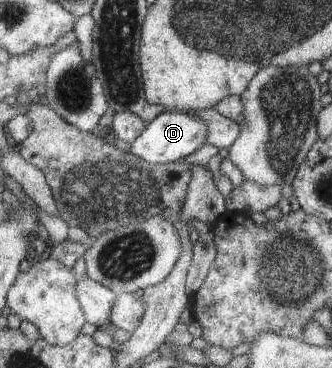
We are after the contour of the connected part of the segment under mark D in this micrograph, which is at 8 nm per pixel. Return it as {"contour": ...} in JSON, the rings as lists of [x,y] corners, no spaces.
{"contour":[[[167,110],[156,117],[147,129],[131,144],[131,153],[155,165],[165,165],[193,155],[205,145],[210,135],[208,123],[195,111],[177,112]]]}

